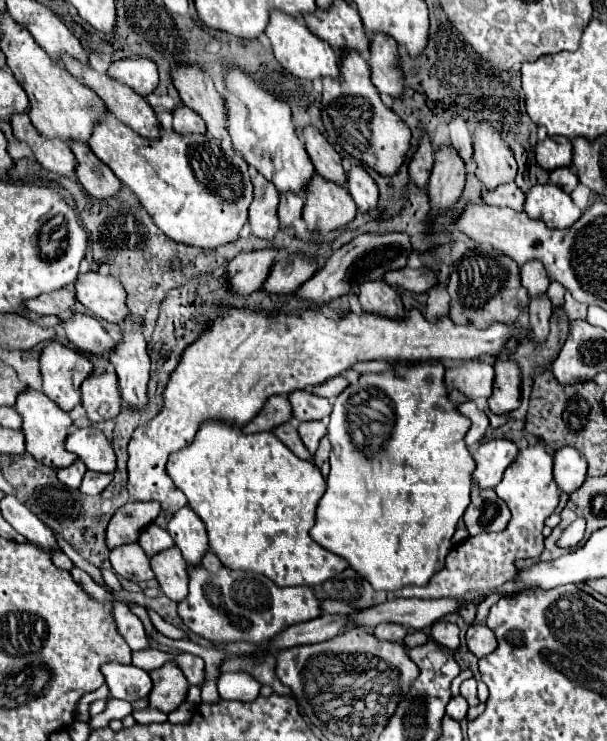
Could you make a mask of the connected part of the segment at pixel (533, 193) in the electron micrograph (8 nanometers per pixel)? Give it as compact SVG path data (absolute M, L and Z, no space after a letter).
M550 183L534 185L526 193L524 211L534 219L542 219L550 229L568 229L582 215L570 195Z

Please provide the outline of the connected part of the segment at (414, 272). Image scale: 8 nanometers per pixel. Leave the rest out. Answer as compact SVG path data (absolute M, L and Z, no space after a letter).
M396 269L396 271L390 271L384 275L384 281L388 285L396 285L396 287L402 287L406 291L412 291L412 293L424 293L428 291L430 287L434 287L436 283L436 275L428 269Z

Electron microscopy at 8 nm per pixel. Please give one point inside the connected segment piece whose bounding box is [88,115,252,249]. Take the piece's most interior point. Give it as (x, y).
(198, 190)

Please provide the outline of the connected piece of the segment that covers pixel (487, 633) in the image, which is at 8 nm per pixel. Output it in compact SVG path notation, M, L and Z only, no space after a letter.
M484 623L470 625L466 631L466 645L480 659L496 649L496 637L492 629L488 629Z

